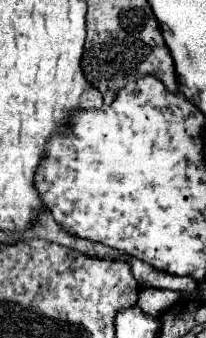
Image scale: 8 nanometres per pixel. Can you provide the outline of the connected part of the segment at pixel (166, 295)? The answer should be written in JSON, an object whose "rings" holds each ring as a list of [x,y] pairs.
{"rings":[[[146,287],[146,289],[140,289],[140,293],[138,293],[138,307],[144,309],[144,313],[148,313],[152,317],[160,317],[178,299],[180,299],[180,293],[178,291]]]}

